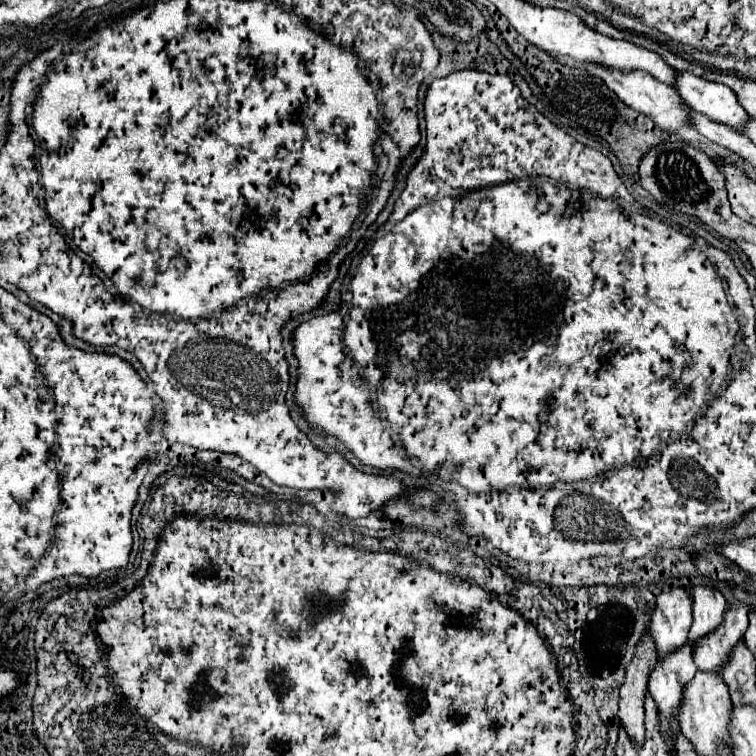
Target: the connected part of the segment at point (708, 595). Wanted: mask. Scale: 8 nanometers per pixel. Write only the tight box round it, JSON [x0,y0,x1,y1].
[687,586,727,650]

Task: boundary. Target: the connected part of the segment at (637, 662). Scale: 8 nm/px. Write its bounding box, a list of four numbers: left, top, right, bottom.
[619,634,657,746]

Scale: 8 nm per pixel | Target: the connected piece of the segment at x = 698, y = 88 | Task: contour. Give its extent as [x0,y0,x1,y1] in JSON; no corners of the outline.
[675,72,751,128]

